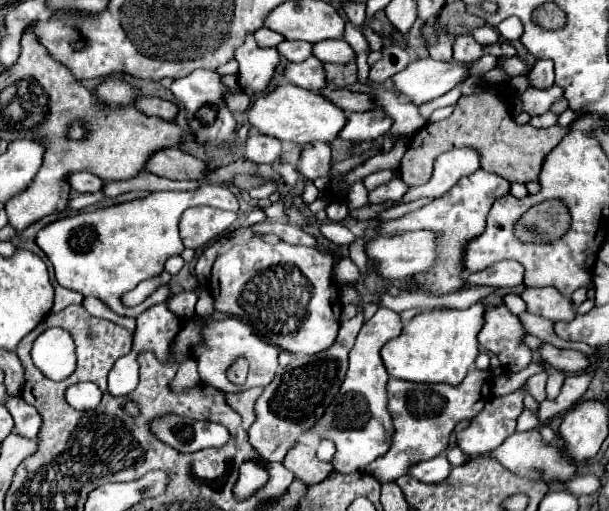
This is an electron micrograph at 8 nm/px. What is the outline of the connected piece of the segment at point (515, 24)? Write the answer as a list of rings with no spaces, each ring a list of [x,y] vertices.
[[[512,16],[512,18],[506,18],[506,20],[502,20],[498,24],[498,32],[500,32],[502,38],[506,38],[508,42],[512,42],[512,40],[520,40],[520,36],[524,32],[524,26],[522,26],[520,18]]]

